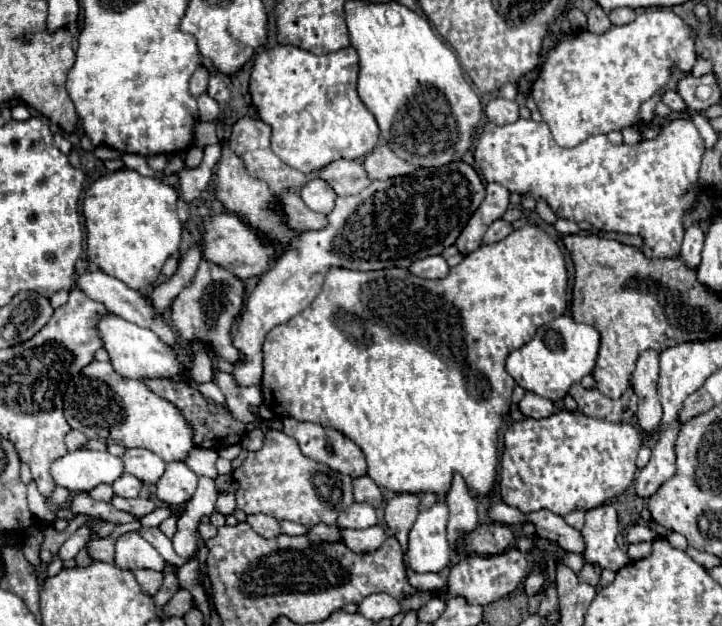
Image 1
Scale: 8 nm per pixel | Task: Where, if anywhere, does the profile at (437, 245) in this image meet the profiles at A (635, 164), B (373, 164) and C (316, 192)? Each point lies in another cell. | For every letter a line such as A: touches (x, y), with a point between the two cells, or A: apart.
A: touches (479, 174)
B: touches (395, 177)
C: touches (333, 207)

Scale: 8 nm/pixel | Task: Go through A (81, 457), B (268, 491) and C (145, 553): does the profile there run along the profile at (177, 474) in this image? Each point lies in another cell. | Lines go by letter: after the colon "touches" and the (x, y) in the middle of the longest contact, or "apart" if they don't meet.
A: apart
B: apart
C: apart

